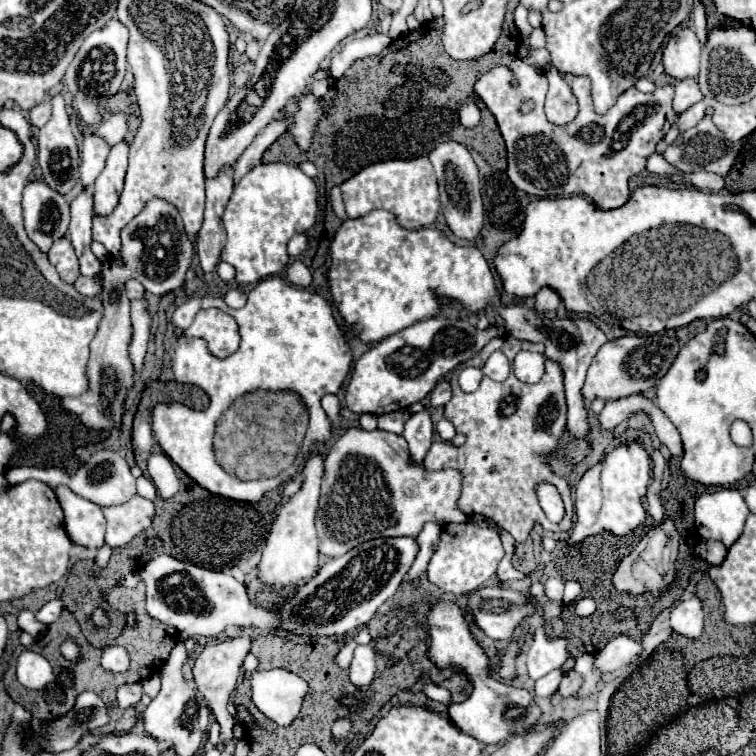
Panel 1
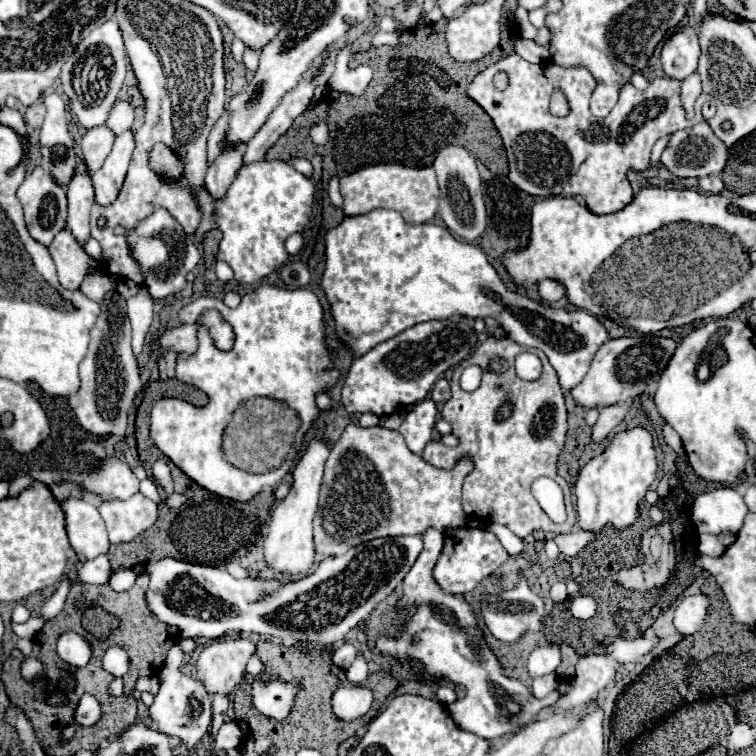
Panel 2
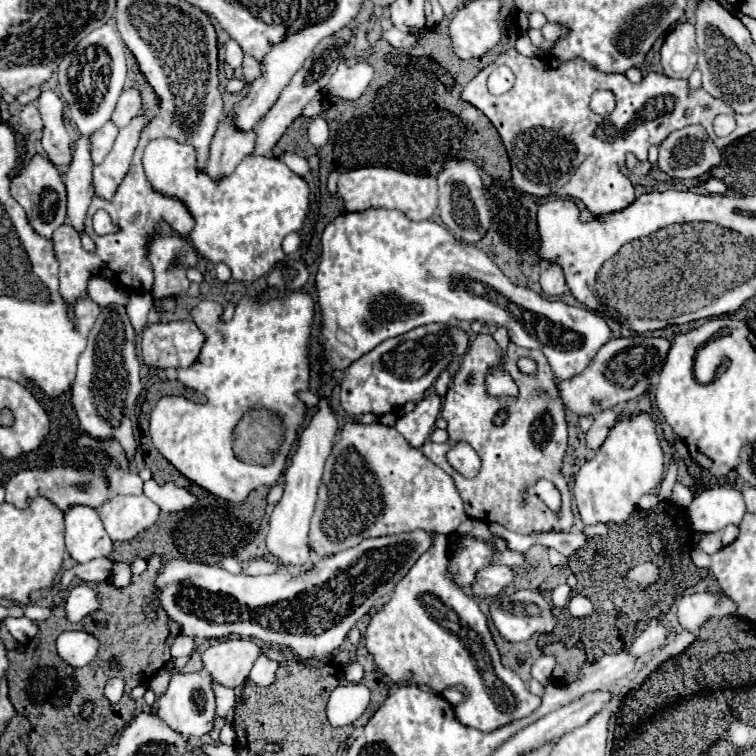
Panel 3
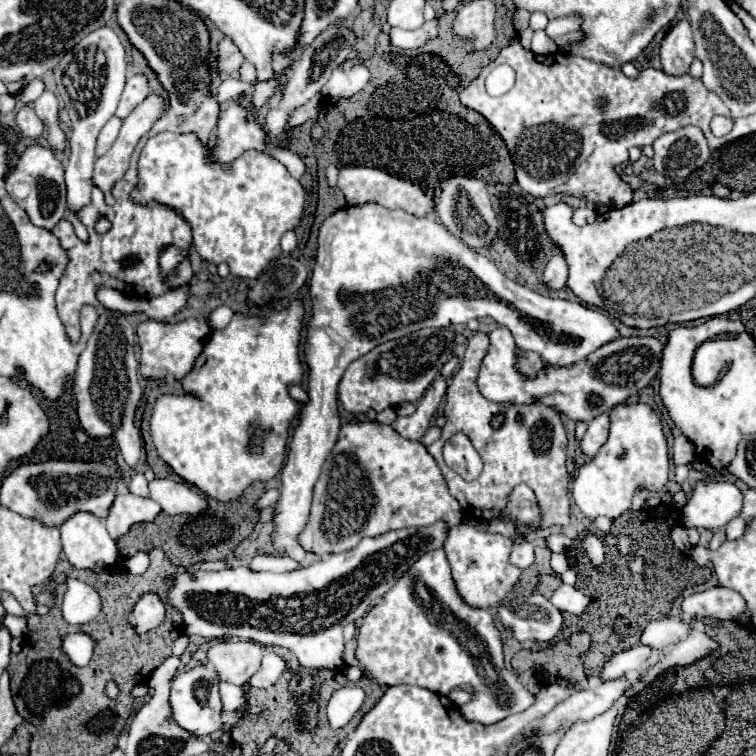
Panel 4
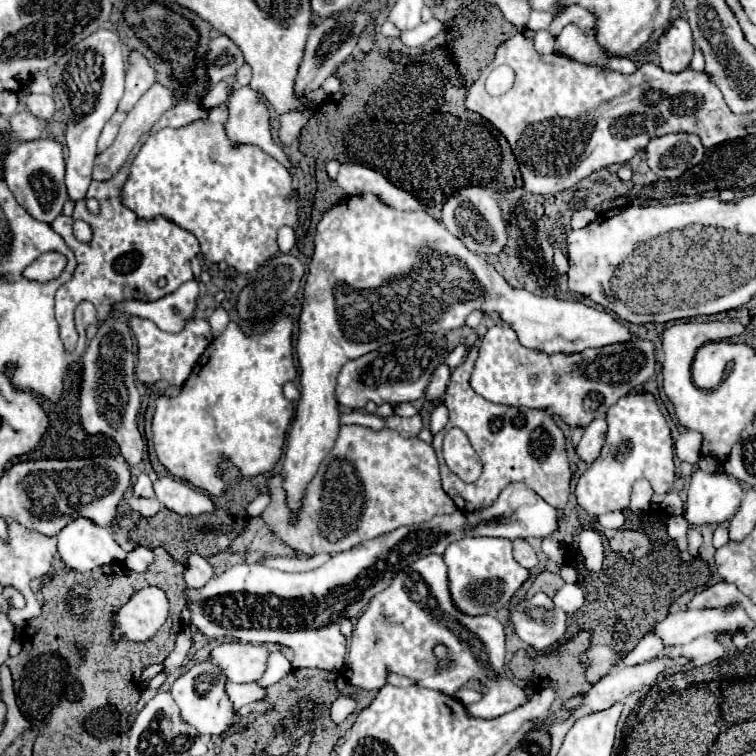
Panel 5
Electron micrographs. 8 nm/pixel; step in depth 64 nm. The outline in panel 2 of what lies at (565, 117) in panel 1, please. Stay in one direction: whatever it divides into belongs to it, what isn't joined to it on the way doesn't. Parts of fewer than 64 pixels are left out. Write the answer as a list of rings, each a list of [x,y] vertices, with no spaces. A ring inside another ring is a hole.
[[[554,90],[552,92],[552,98],[550,98],[550,114],[552,116],[568,116],[570,114],[570,108],[568,108],[568,102],[566,102],[564,92],[560,92],[560,90]]]

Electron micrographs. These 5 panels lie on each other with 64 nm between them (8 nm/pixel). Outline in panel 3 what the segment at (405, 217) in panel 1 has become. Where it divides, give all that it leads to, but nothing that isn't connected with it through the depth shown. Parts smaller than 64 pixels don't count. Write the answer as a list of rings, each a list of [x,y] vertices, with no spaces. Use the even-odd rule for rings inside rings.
[[[366,166],[340,174],[338,194],[344,200],[346,212],[364,212],[368,208],[396,208],[414,222],[432,218],[438,206],[438,184],[432,174],[408,174],[384,166]]]

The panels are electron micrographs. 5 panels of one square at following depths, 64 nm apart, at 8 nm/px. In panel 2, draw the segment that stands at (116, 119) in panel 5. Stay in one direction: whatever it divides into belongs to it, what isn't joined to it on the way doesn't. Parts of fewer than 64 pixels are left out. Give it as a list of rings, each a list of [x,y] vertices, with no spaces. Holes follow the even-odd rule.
[[[106,126],[92,128],[84,134],[80,148],[82,148],[82,156],[84,156],[84,164],[86,164],[88,174],[102,168],[106,156],[112,150],[112,144],[114,144],[114,136],[112,136],[112,132],[108,132]]]

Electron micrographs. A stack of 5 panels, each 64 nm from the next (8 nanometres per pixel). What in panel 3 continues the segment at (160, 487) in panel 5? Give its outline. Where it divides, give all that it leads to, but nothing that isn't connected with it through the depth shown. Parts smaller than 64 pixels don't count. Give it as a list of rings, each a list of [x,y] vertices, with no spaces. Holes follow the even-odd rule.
[[[148,480],[144,482],[144,494],[152,502],[156,502],[164,512],[180,512],[196,504],[196,498],[186,488],[178,488],[172,482],[158,486],[154,480]]]

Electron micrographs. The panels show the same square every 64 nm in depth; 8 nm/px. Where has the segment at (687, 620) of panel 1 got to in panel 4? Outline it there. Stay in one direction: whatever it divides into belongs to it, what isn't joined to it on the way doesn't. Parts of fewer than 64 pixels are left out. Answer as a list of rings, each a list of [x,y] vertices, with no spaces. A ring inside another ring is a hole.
[[[716,586],[684,598],[682,612],[694,620],[734,620],[744,612],[744,600],[740,600],[740,596],[736,596],[730,588]]]

